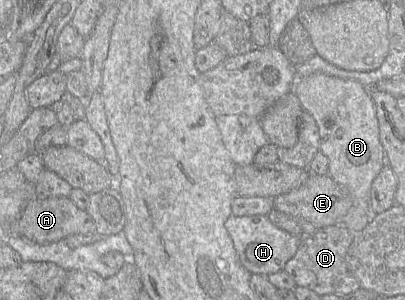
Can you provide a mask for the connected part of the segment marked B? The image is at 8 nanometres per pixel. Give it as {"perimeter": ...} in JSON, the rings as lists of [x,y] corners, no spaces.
{"perimeter":[[[311,74],[295,82],[293,92],[298,97],[304,111],[310,113],[318,126],[319,150],[328,158],[328,174],[336,183],[351,194],[353,204],[342,220],[342,226],[353,232],[360,232],[372,219],[370,190],[373,180],[386,163],[384,149],[379,139],[379,127],[371,94],[365,86],[351,79]]]}

